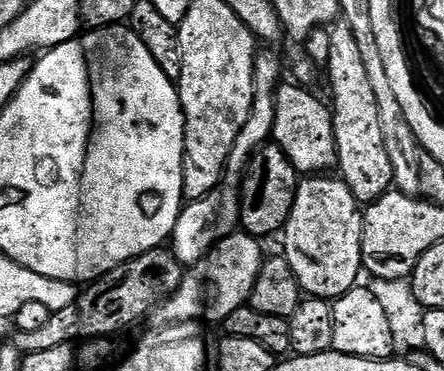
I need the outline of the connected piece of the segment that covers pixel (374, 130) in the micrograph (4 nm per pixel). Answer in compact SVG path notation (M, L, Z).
M336 22L330 25L329 31L331 44L325 72L331 83L329 107L335 131L337 172L360 205L366 206L392 191L395 183L393 162L389 162L389 153L385 150L385 138L377 118L377 98L373 95L373 86L353 30L349 30L347 24Z

